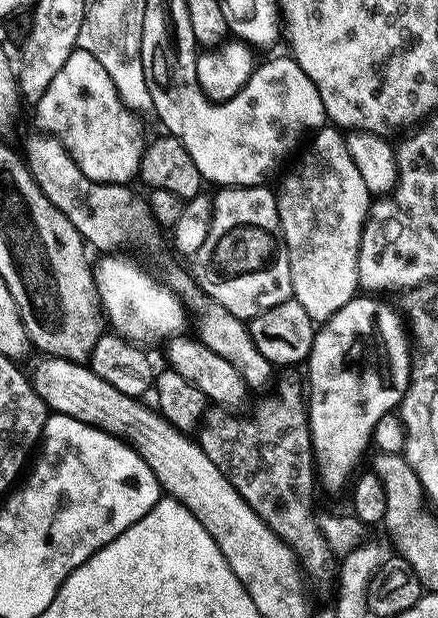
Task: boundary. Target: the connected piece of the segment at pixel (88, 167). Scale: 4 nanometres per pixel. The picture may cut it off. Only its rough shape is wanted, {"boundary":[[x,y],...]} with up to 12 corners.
{"boundary":[[76,48],[35,104],[92,181],[129,185],[147,139]]}

